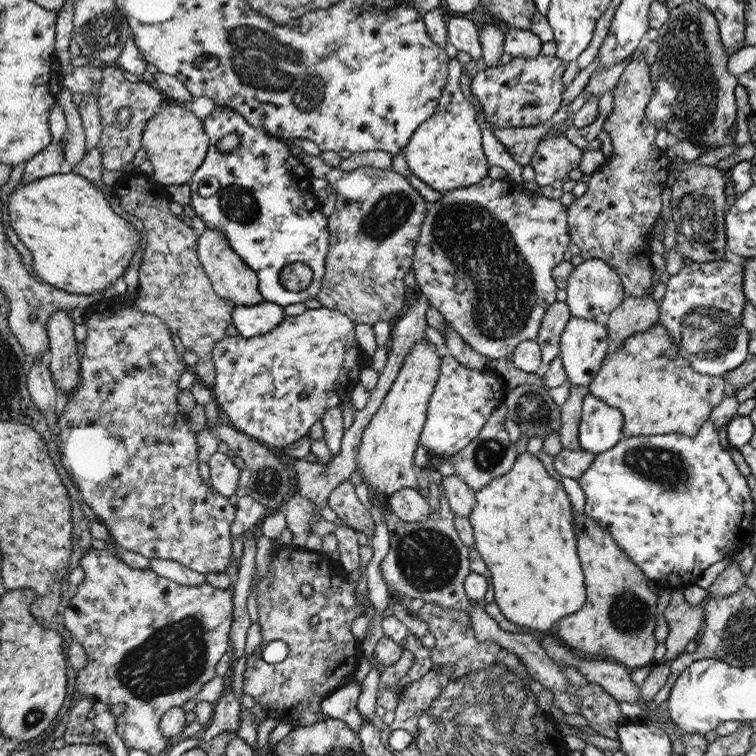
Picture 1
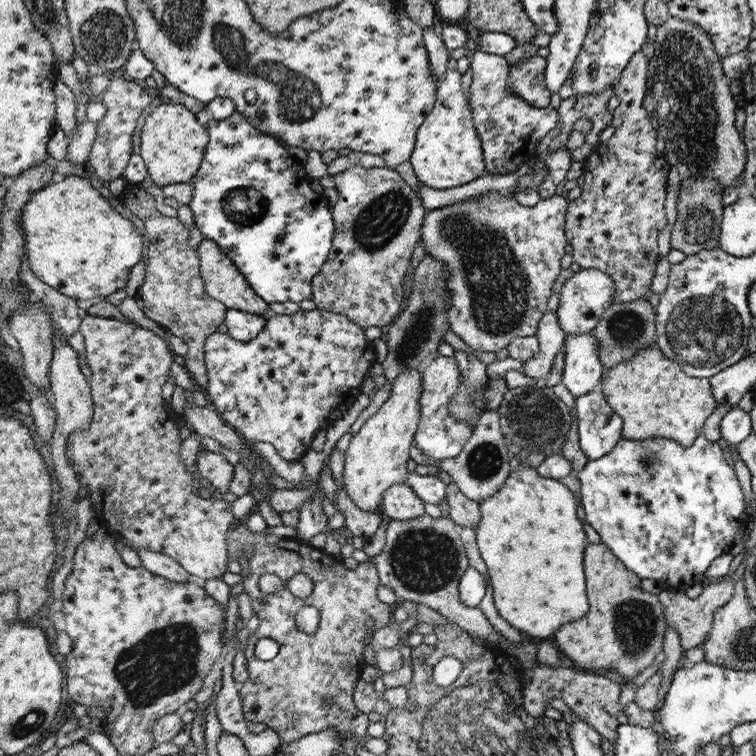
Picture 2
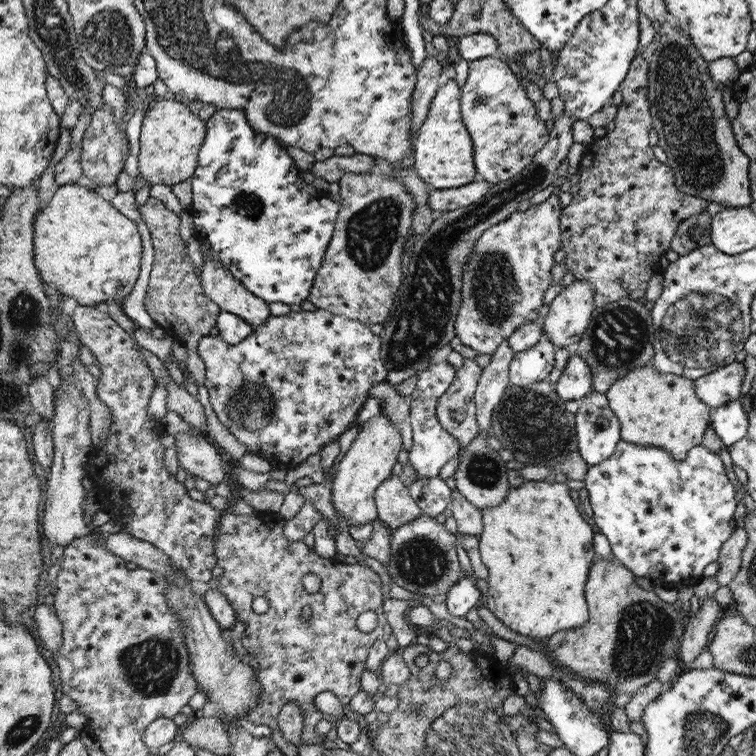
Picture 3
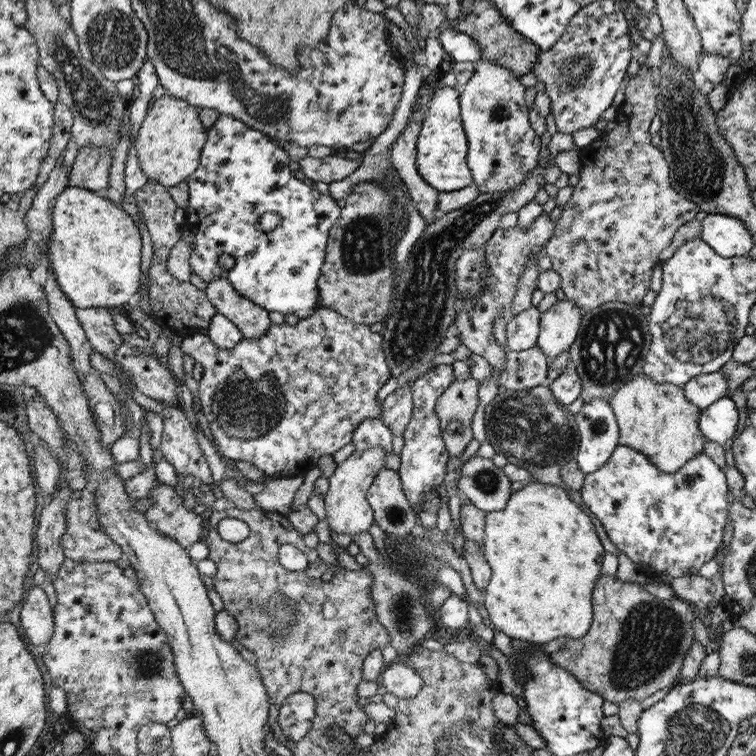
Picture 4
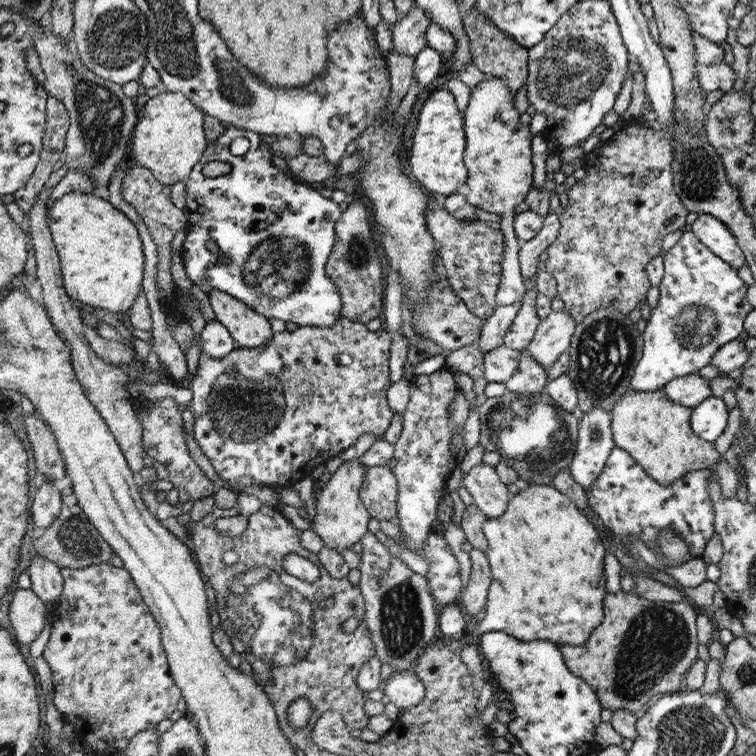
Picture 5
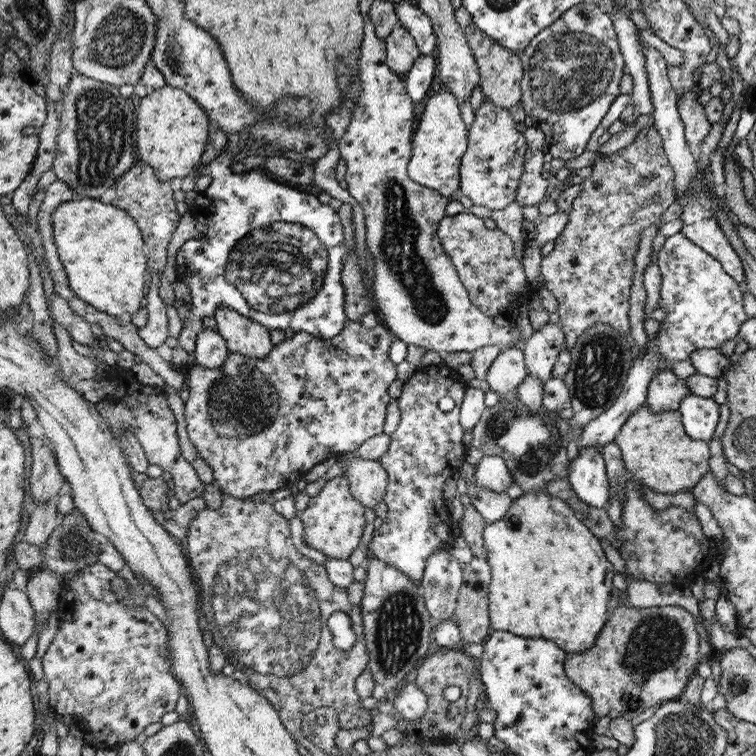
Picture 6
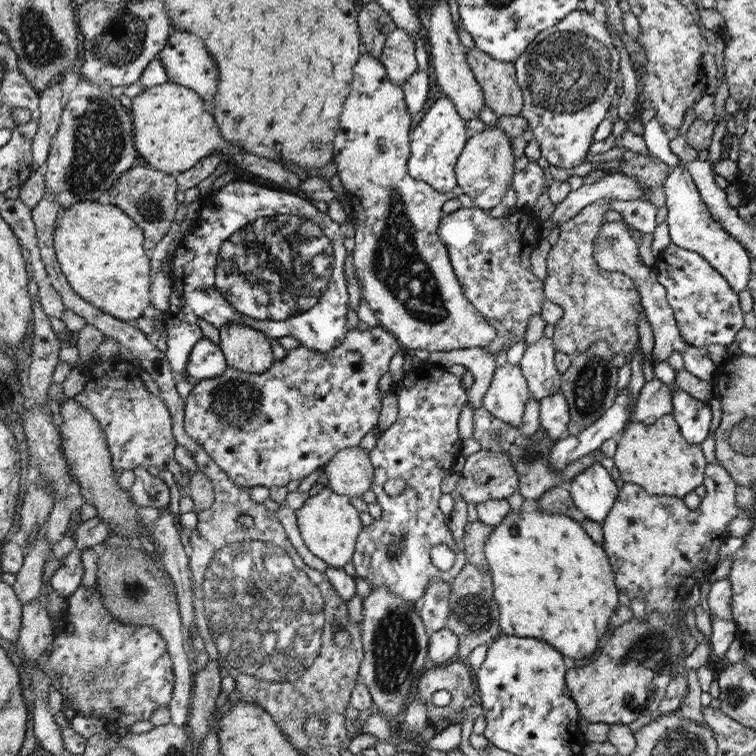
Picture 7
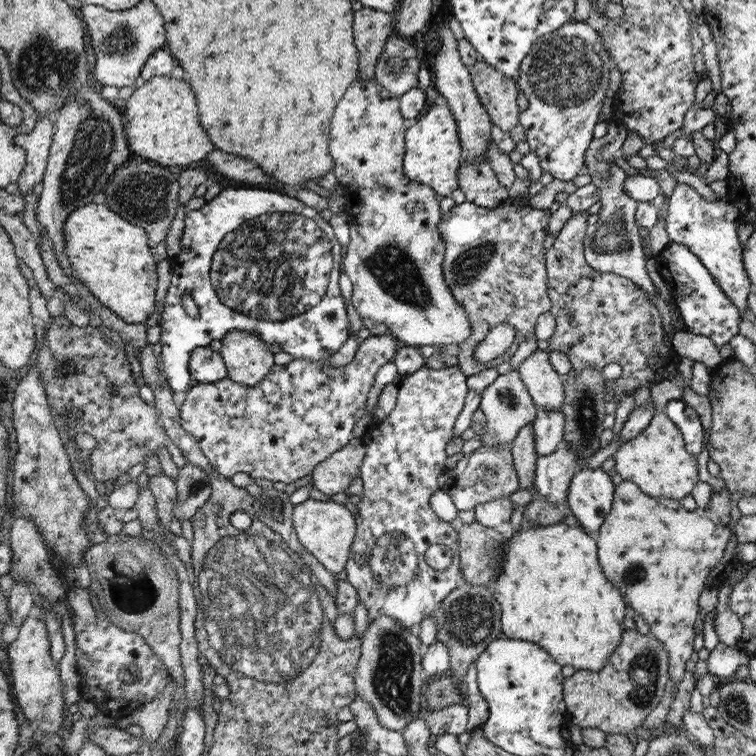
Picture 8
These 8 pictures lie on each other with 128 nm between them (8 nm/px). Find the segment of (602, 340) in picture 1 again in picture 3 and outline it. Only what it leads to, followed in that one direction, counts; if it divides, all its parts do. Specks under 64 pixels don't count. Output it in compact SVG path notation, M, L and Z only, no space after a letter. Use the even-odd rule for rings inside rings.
M572 353L554 389L562 400L578 400L592 391L592 371L586 360Z

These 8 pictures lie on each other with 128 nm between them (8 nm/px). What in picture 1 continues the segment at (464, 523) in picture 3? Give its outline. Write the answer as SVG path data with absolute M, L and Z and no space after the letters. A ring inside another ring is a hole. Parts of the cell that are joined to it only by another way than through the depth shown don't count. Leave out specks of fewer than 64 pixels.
M456 473L442 477L443 493L448 497L452 512L463 517L470 516L476 499L473 488L470 488Z

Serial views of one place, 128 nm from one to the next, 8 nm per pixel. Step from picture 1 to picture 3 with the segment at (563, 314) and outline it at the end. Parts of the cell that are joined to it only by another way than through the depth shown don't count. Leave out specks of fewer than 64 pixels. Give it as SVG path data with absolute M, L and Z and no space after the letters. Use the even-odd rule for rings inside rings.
M544 333L532 348L516 352L509 366L509 381L514 386L524 386L545 380L555 363L556 346Z

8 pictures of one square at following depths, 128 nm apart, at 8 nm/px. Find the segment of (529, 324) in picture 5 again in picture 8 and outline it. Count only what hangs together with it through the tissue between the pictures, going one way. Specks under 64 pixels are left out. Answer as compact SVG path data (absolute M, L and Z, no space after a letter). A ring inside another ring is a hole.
M357 79L356 82L352 82L352 86L346 90L342 100L340 100L339 104L336 106L336 110L333 112L334 116L331 118L329 151L335 162L333 166L334 174L347 199L346 212L348 214L351 237L347 245L348 249L344 262L344 270L348 273L353 284L353 293L351 296L352 306L354 306L362 319L372 319L385 324L390 334L402 345L418 348L422 346L437 348L440 347L440 345L447 345L449 347L458 346L458 344L464 343L466 339L470 338L470 334L472 334L473 330L467 312L455 299L450 287L444 280L443 260L445 257L445 242L442 240L441 234L437 229L441 217L441 197L428 185L416 183L404 174L404 133L406 133L408 124L400 112L398 100L399 98L390 94L386 88L382 88L378 82L362 82L362 80Z

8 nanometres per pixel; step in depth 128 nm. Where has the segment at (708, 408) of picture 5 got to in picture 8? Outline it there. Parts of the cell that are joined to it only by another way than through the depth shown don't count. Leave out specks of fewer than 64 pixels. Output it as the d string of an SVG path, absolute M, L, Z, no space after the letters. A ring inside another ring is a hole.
M678 399L670 400L664 411L681 430L687 451L694 456L700 453L704 444L705 429L696 410L688 406L683 399Z

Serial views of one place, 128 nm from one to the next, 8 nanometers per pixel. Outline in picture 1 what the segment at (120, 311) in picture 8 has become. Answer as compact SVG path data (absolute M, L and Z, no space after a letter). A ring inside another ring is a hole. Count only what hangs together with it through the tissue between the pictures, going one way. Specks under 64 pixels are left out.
M58 173L39 178L38 180L18 183L7 200L9 225L16 236L32 255L32 268L35 275L46 284L70 294L90 294L104 291L114 280L124 274L130 264L142 234L122 216L118 216L112 206L106 202L102 192L98 192L86 178L70 173Z

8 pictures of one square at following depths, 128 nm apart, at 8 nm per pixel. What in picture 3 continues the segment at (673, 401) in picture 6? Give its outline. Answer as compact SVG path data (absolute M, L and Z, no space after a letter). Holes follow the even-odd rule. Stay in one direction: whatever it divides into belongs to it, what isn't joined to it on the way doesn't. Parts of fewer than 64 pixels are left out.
M736 360L694 380L696 394L711 408L716 409L727 402L738 401L742 380L746 376L743 361Z

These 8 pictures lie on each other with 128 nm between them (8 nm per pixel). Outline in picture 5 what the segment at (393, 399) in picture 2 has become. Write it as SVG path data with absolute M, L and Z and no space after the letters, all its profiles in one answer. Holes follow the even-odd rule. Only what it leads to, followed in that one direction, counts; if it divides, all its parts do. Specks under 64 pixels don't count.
M358 459L343 461L336 472L331 475L319 494L315 497L316 517L312 520L312 526L326 548L342 552L344 549L360 542L362 537L369 532L368 522L371 514L360 500L360 487L363 486L365 466Z

